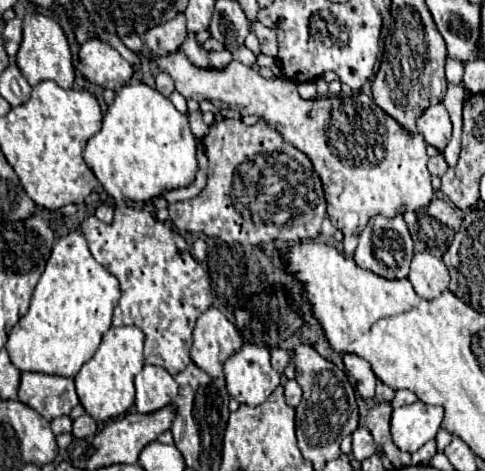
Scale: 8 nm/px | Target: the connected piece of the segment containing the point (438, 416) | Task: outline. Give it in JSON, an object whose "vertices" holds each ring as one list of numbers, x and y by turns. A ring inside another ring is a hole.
{"vertices":[[416,401,392,411,392,439,400,451,414,453,426,441,434,439,444,419,444,409,440,405,426,405]]}

